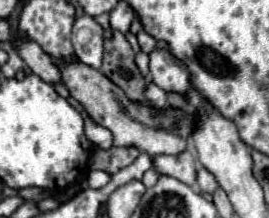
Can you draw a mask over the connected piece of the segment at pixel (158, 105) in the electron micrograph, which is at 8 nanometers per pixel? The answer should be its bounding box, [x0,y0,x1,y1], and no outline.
[144,82,166,110]

